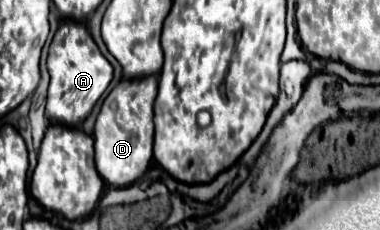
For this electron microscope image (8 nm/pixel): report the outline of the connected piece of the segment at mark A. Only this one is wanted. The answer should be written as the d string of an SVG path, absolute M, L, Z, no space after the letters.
M63 21L57 29L49 47L47 69L51 73L51 83L48 87L45 114L51 119L51 123L65 123L67 127L83 123L89 117L95 103L113 79L111 63L101 55L87 27L75 21Z

